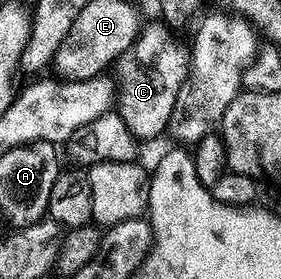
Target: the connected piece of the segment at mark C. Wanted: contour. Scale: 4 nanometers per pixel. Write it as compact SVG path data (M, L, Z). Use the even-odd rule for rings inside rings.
M146 23L133 45L115 61L115 111L123 118L127 130L141 142L153 140L168 129L179 90L191 67L190 49L177 41L173 33L176 31L168 23L160 23Z

